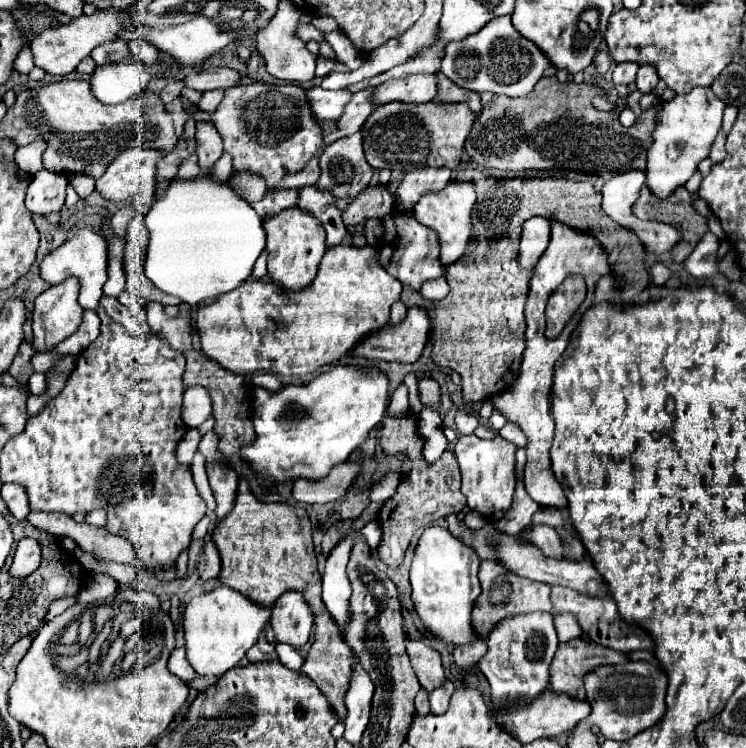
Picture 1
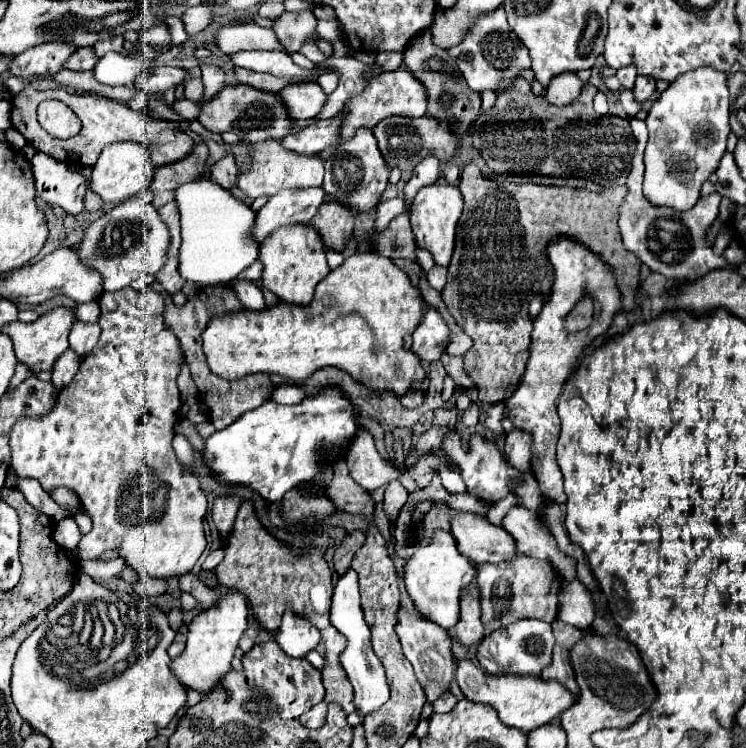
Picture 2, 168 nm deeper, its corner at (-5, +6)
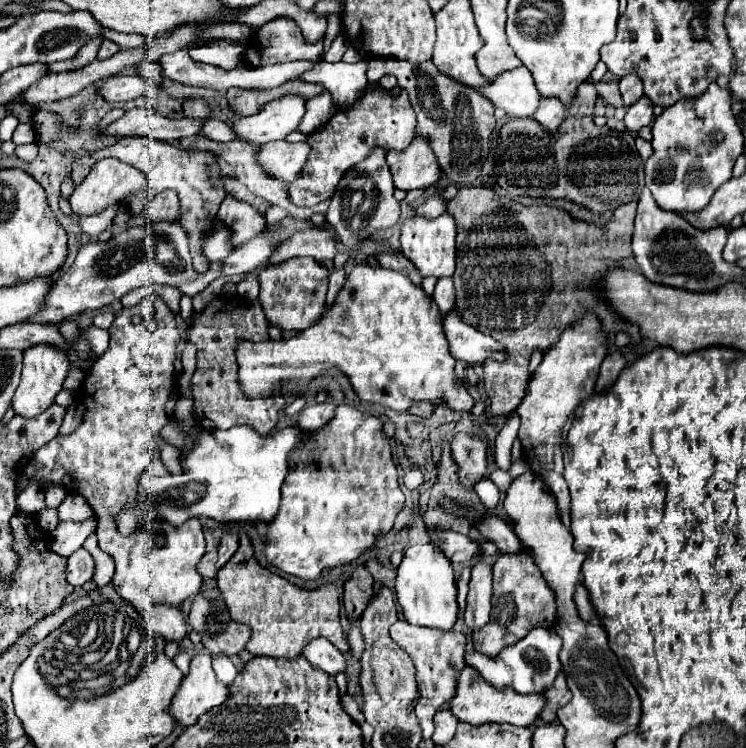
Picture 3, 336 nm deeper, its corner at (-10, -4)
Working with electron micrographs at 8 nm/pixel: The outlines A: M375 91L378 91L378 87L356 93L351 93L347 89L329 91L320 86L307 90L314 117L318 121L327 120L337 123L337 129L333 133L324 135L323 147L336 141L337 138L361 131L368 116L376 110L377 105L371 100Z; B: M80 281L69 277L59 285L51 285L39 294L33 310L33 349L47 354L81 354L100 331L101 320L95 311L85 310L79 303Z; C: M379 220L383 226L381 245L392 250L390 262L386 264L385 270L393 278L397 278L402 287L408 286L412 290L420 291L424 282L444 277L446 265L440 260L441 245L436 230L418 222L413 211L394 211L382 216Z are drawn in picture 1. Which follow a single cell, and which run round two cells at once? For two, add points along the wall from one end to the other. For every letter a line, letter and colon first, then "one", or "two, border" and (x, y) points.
A: two, border (351, 93), (343, 108), (337, 122)
B: two, border (85, 310), (78, 327), (47, 352)
C: one

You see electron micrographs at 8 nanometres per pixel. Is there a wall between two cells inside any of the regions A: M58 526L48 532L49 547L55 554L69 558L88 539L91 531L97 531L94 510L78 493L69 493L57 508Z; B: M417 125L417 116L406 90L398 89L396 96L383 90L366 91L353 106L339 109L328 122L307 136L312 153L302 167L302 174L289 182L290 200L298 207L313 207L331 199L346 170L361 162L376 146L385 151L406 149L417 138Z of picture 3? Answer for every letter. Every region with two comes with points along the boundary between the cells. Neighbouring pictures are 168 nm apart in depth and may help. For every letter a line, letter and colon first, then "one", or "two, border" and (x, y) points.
A: two, border (94, 517), (84, 523), (77, 521), (60, 521), (58, 523)
B: one

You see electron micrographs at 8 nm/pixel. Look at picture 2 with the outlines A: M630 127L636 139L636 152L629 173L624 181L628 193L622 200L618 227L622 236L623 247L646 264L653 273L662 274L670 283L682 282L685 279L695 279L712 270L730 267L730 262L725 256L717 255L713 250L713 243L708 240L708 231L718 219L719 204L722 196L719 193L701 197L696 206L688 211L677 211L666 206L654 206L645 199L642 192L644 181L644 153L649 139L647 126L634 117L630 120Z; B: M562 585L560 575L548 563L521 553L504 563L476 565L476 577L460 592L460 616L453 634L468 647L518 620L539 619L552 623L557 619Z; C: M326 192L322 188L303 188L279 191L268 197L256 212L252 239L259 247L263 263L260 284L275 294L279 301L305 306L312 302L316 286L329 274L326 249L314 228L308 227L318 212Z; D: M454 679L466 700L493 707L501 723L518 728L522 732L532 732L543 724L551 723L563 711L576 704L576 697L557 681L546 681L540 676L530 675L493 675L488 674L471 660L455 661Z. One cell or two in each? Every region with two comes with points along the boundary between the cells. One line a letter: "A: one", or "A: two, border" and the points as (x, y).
A: one
B: two, border (476, 576), (479, 587), (480, 618), (483, 624), (484, 636)
C: two, border (307, 224), (298, 222), (279, 227), (259, 244)
D: one

